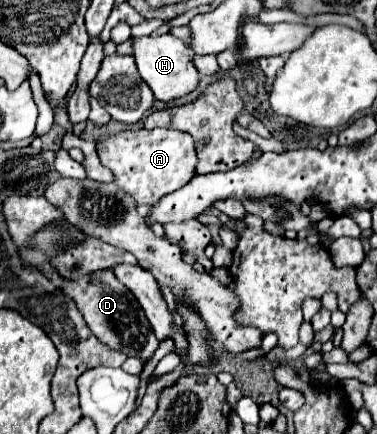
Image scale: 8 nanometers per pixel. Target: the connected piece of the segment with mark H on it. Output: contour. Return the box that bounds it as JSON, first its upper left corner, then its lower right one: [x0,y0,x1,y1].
[133,34,201,102]

